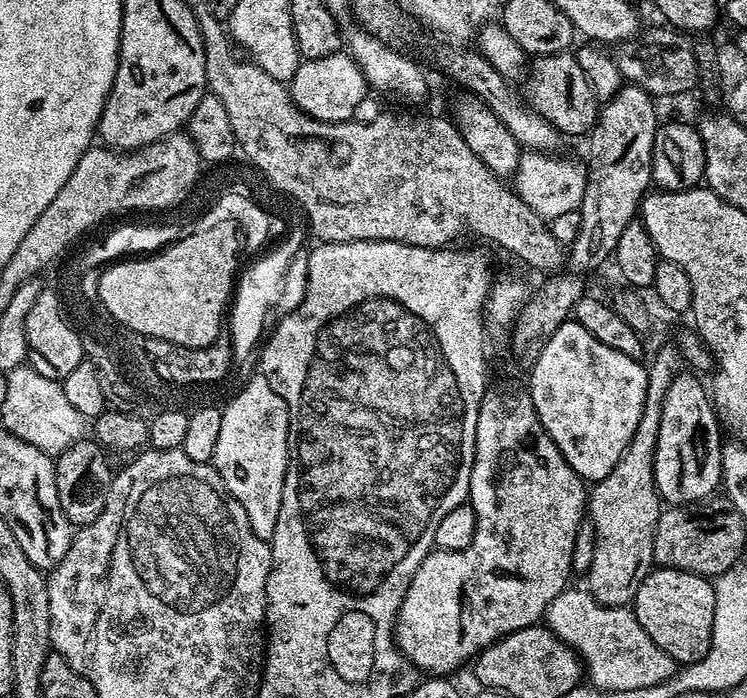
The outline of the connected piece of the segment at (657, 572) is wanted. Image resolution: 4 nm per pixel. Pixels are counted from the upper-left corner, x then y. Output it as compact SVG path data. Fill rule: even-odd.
M657 567L649 572L642 582L634 601L634 611L642 630L666 654L670 654L677 665L687 666L695 664L710 650L712 645L712 631L714 630L714 602L716 601L716 589L713 581L707 576L699 576L693 572L683 572L677 568Z

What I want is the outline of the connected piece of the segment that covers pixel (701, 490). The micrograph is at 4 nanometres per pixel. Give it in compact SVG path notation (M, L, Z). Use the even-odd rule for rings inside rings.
M683 372L670 384L662 404L662 421L659 422L658 442L655 448L655 484L661 499L672 506L699 503L709 499L721 485L721 446L722 428L716 415L715 405L711 401L707 387L702 386L695 373Z

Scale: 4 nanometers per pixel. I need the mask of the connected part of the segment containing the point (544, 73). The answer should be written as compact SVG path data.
M571 51L535 57L526 72L527 84L528 107L544 116L546 122L553 124L565 137L584 136L592 131L598 115L598 101Z

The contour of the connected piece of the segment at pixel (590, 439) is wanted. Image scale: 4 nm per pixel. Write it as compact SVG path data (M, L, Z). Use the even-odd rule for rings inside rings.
M569 318L554 330L546 342L545 348L530 369L530 375L532 377L526 380L526 387L533 398L534 410L537 411L537 416L541 420L546 434L557 444L558 450L565 456L566 462L585 482L595 482L606 478L606 474L610 474L610 470L614 470L618 458L622 458L622 450L626 450L630 438L634 438L634 429L638 426L638 418L642 418L642 406L646 402L646 386L648 385L647 367L639 360L626 358L626 354L618 354L618 350L610 350L610 346L602 346L602 342L598 342L598 338L594 338L594 334L588 333L583 326L578 326L576 320Z

